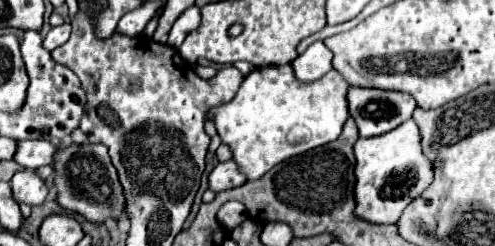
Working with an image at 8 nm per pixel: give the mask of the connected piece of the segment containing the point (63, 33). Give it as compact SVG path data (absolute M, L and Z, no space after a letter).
M62 24L62 26L52 28L52 30L46 34L46 38L44 38L44 48L46 48L46 50L54 50L54 48L62 46L64 42L68 42L70 34L72 34L72 26L70 26L70 24Z

